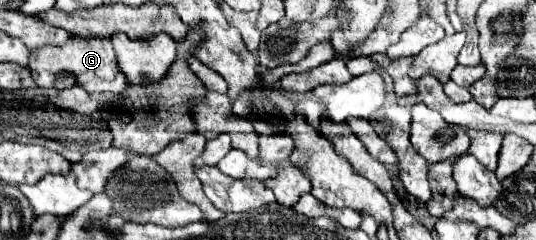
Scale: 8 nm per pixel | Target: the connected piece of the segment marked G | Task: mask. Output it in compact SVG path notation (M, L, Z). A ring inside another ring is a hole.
M71 36L63 46L45 46L43 50L33 50L31 58L27 62L27 68L31 74L35 74L35 84L43 88L53 88L55 80L61 72L75 74L77 82L87 90L87 92L113 92L119 94L123 92L129 84L125 74L119 70L115 52L111 42L107 38L79 38Z

